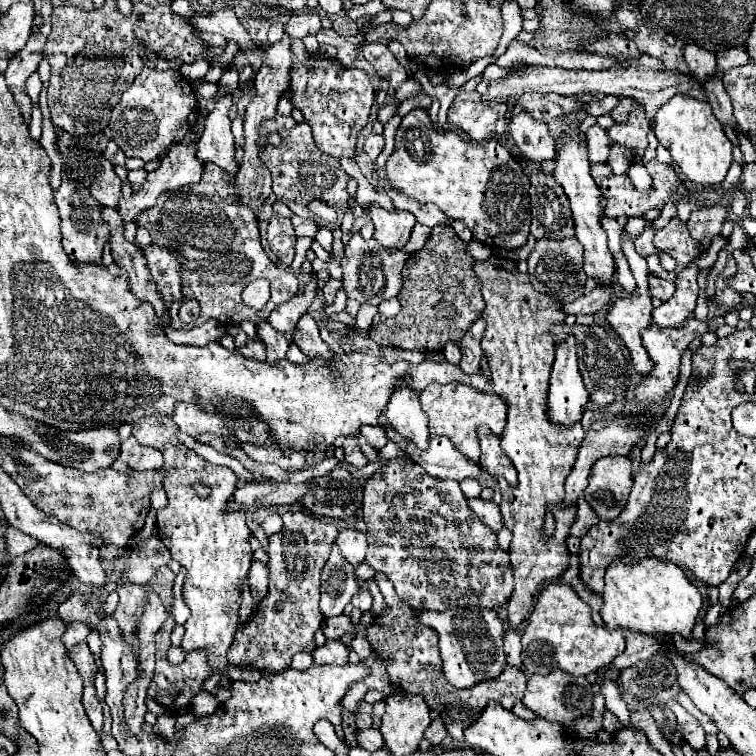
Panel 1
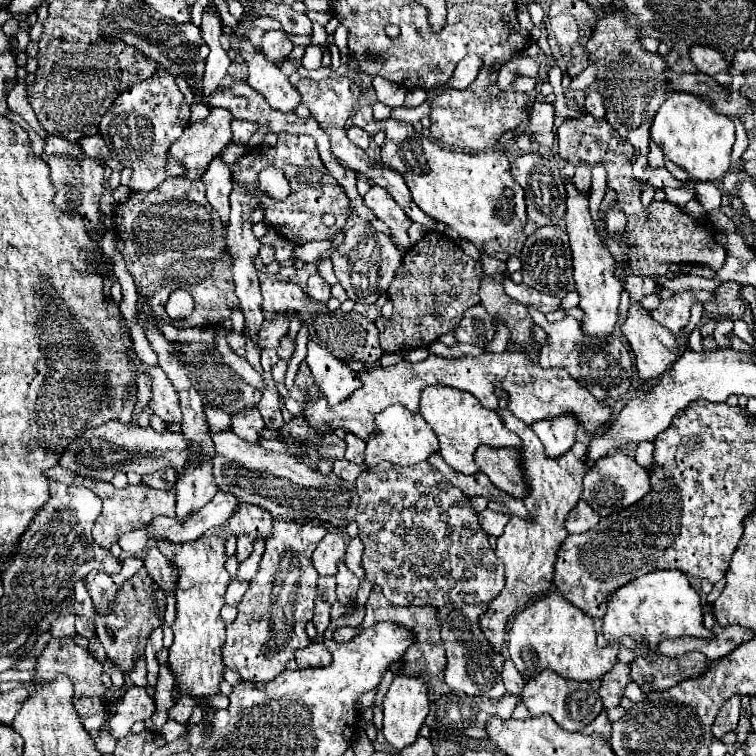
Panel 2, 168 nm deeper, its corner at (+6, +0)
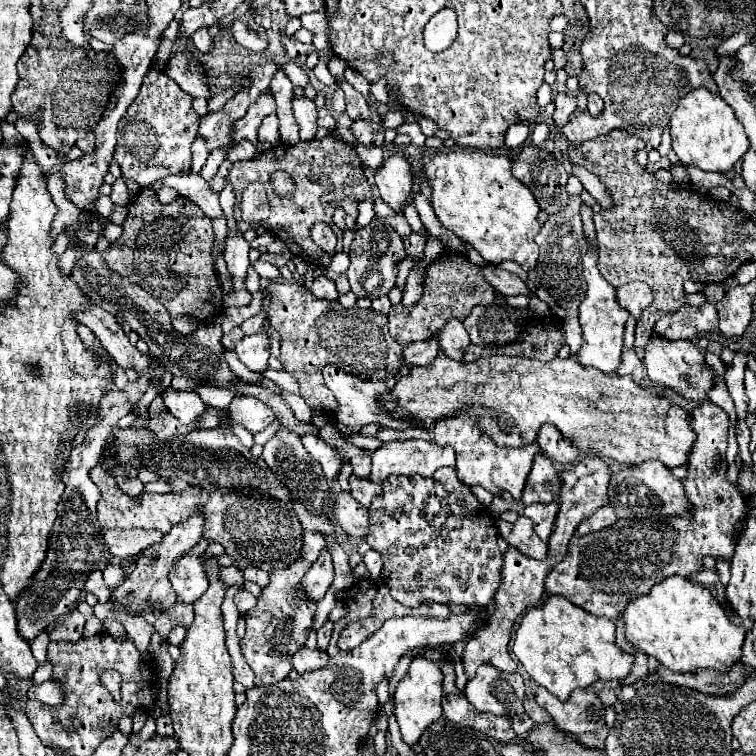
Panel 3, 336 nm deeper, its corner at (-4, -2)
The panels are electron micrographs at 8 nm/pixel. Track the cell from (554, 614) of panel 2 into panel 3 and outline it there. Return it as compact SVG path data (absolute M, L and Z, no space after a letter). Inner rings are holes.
M561 595L547 597L523 615L515 631L513 653L533 681L559 699L567 699L573 689L589 687L595 681L625 679L635 659L615 645L613 621L599 619Z

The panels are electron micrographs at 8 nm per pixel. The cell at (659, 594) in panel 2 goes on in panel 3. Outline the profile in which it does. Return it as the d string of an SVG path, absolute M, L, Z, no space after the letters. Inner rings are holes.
M679 575L663 579L647 595L631 601L619 619L625 623L625 637L633 647L655 657L671 671L683 673L705 667L727 671L739 661L745 639L745 629L729 621L709 589Z

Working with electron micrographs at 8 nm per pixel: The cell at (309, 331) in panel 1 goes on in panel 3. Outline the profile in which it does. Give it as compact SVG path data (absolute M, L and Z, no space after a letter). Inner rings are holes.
M329 363L323 367L323 377L325 377L325 385L333 391L335 399L337 399L337 409L333 415L333 423L337 425L339 431L343 433L359 433L359 429L367 423L375 423L375 425L385 425L391 429L409 429L409 427L419 427L423 429L423 425L419 421L407 421L403 423L401 419L393 419L389 415L383 415L383 411L379 411L379 407L375 407L375 395L381 391L387 391L385 381L379 379L361 379L357 375L349 375L345 373L341 367Z

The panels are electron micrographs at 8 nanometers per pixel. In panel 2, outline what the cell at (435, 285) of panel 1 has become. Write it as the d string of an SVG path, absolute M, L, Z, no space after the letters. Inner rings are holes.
M427 233L405 253L401 269L397 269L387 289L393 303L393 315L375 321L385 353L429 347L441 335L455 331L463 313L479 303L481 277L485 277L481 263L465 255L455 241L443 233Z

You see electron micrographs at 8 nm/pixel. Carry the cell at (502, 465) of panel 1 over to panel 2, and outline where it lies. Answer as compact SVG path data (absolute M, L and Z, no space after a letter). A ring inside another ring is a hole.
M477 449L477 465L491 479L491 483L511 497L527 497L529 487L521 477L521 449Z

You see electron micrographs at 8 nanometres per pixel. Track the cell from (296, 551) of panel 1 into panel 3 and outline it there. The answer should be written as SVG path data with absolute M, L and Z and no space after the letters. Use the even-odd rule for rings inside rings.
M303 531L303 547L299 559L289 563L285 569L271 571L269 585L263 587L255 609L247 613L247 631L241 639L241 653L255 673L255 685L271 685L285 679L293 669L293 665L289 663L291 657L305 645L309 637L317 601L301 595L301 581L323 547L325 539L321 533Z

